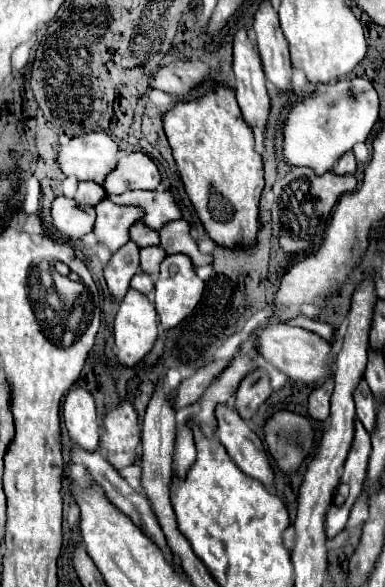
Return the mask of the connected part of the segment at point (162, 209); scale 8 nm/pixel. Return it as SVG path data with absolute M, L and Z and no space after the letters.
M133 190L125 192L121 196L107 196L113 204L119 206L135 206L143 210L143 218L139 218L139 224L145 224L151 230L159 230L159 226L179 220L181 212L169 192L145 192L145 190Z

